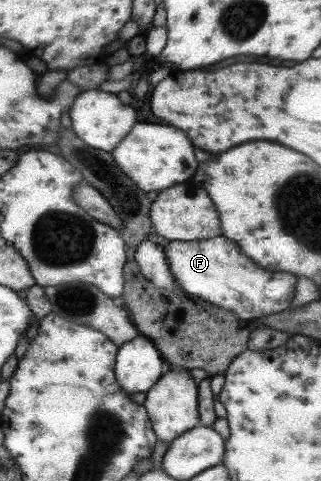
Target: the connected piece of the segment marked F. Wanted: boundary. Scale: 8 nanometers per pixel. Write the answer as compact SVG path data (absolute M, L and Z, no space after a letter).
M220 236L210 240L169 241L164 250L171 273L186 292L196 294L202 300L208 300L220 308L232 311L239 319L257 319L291 308L298 277L289 272L269 271L258 266L241 251L238 244L234 244L234 240Z

